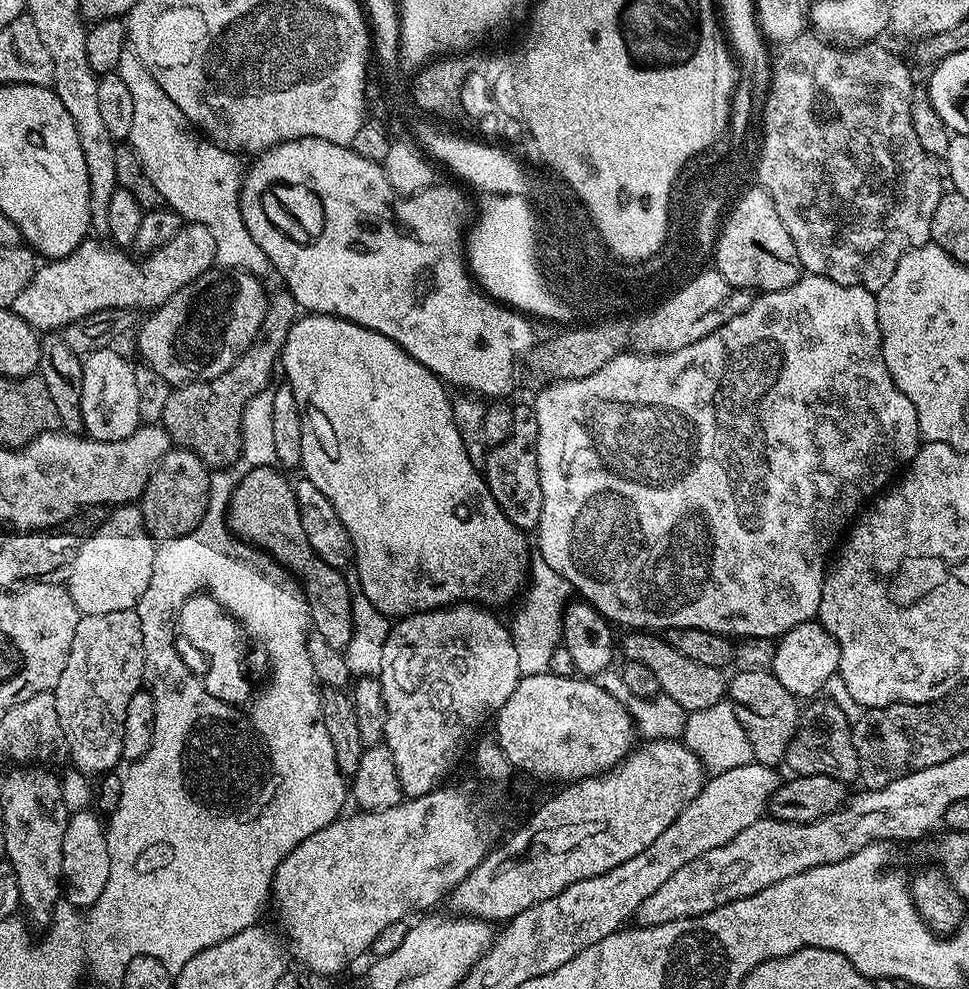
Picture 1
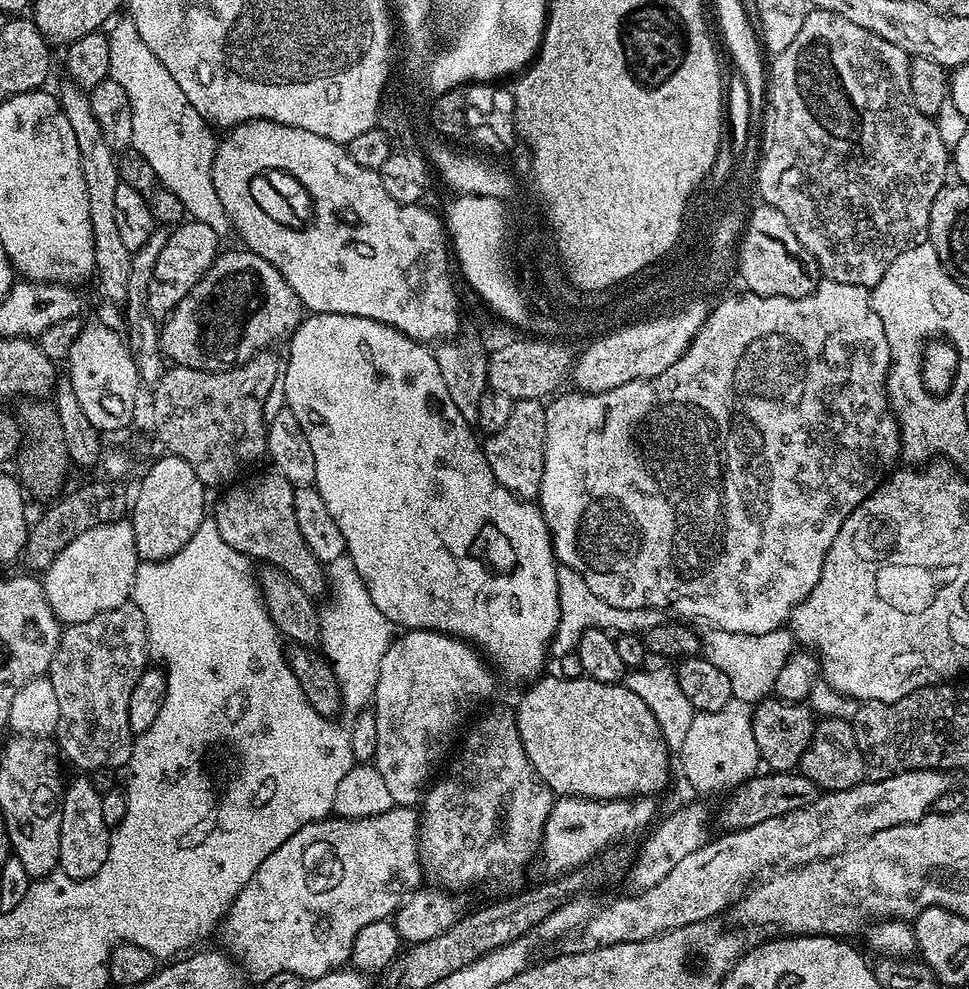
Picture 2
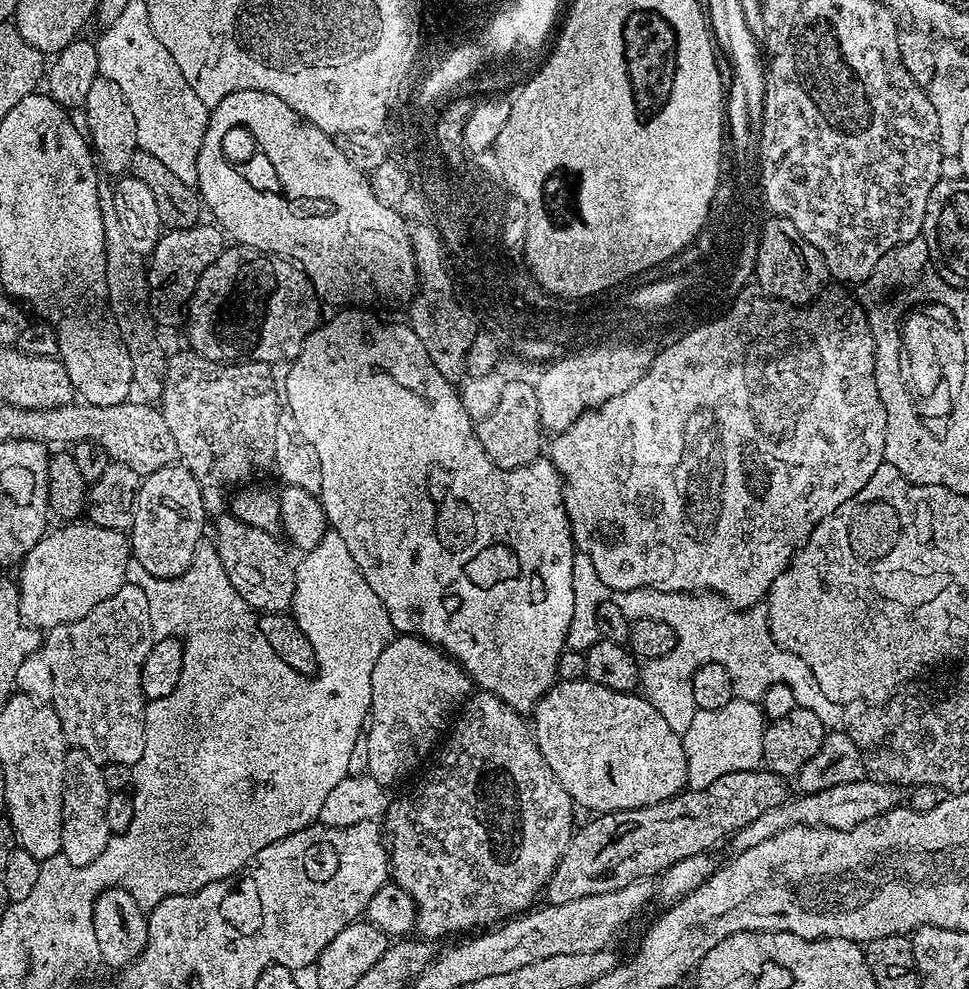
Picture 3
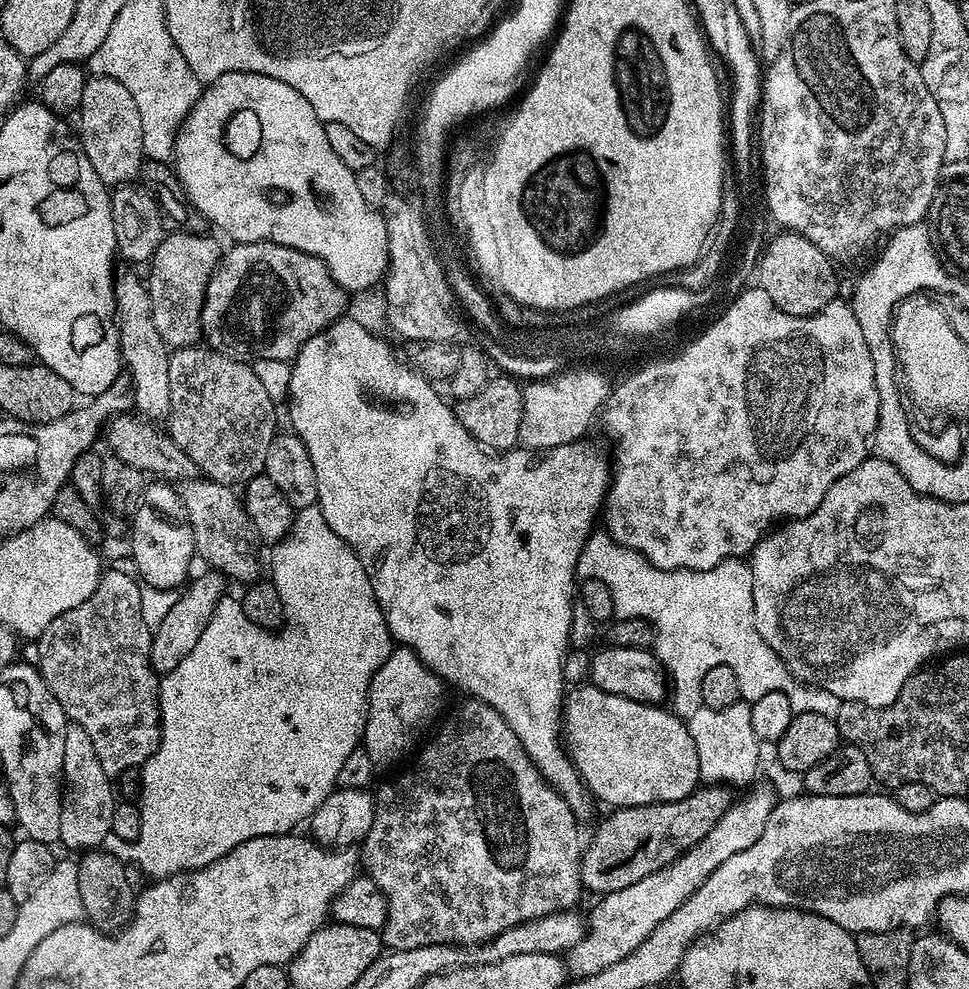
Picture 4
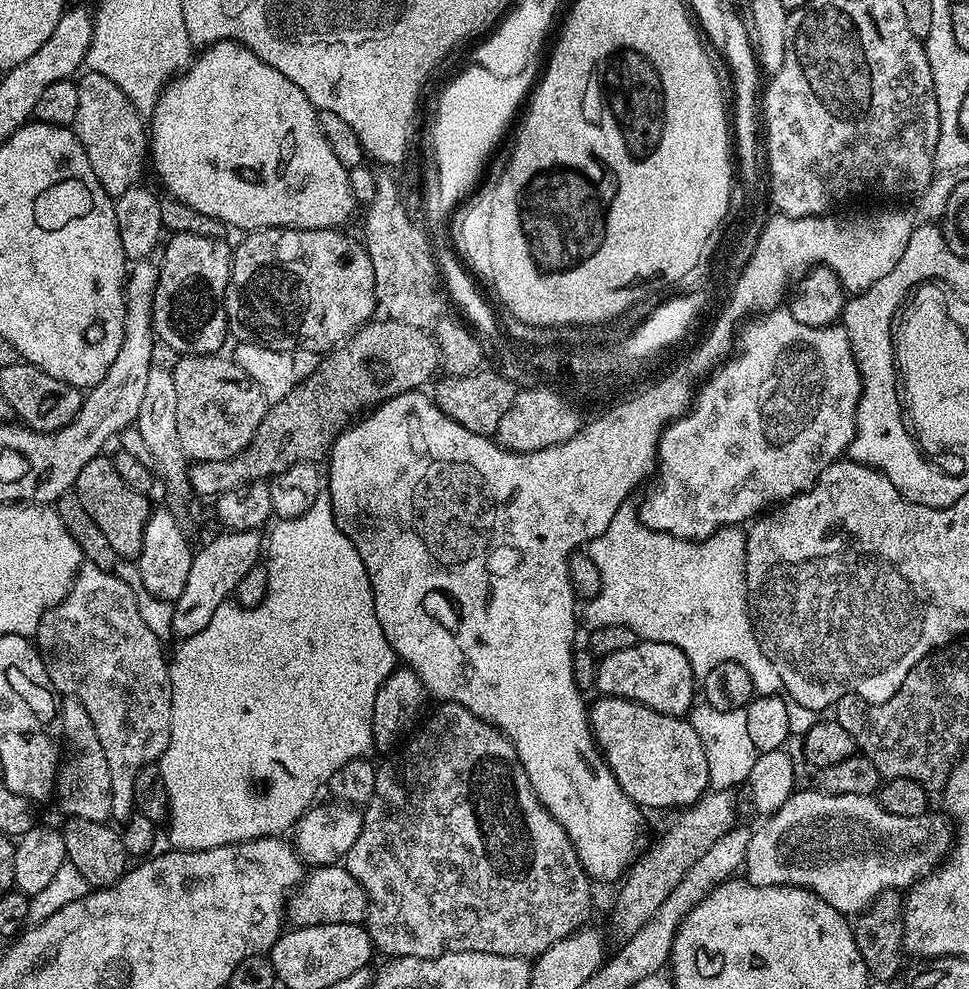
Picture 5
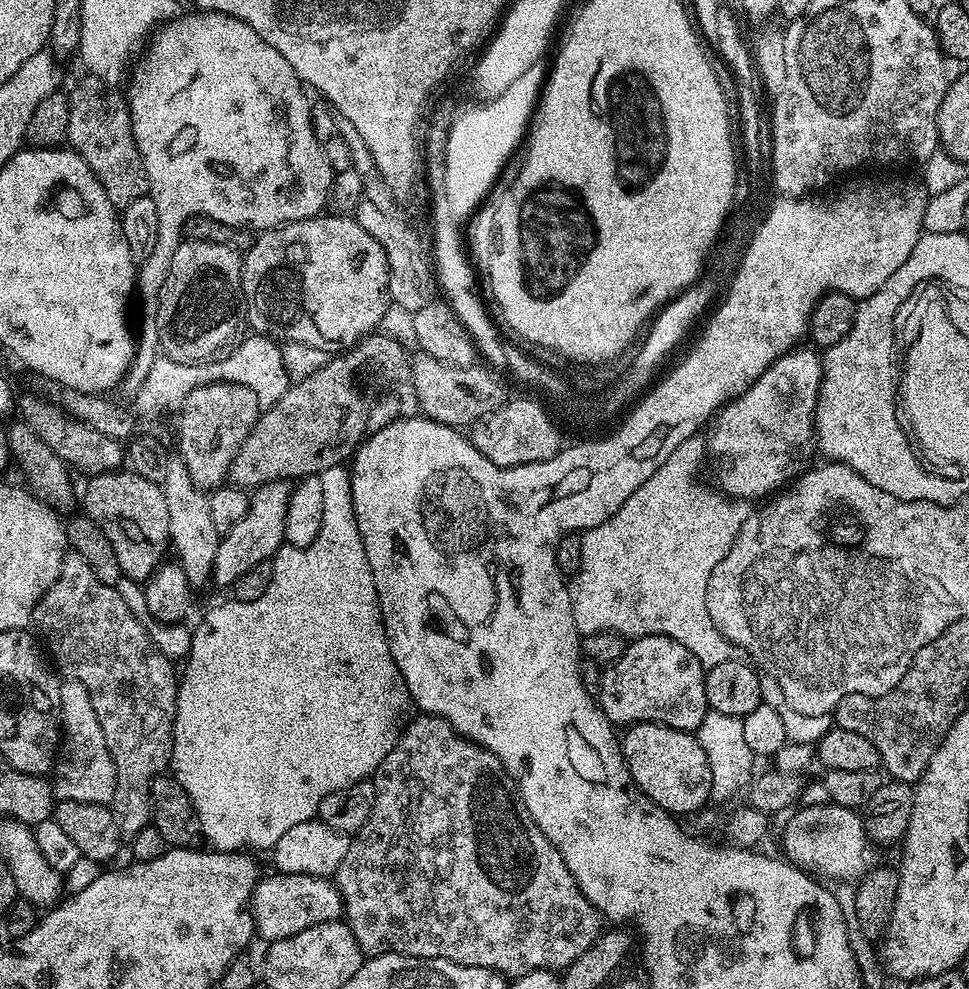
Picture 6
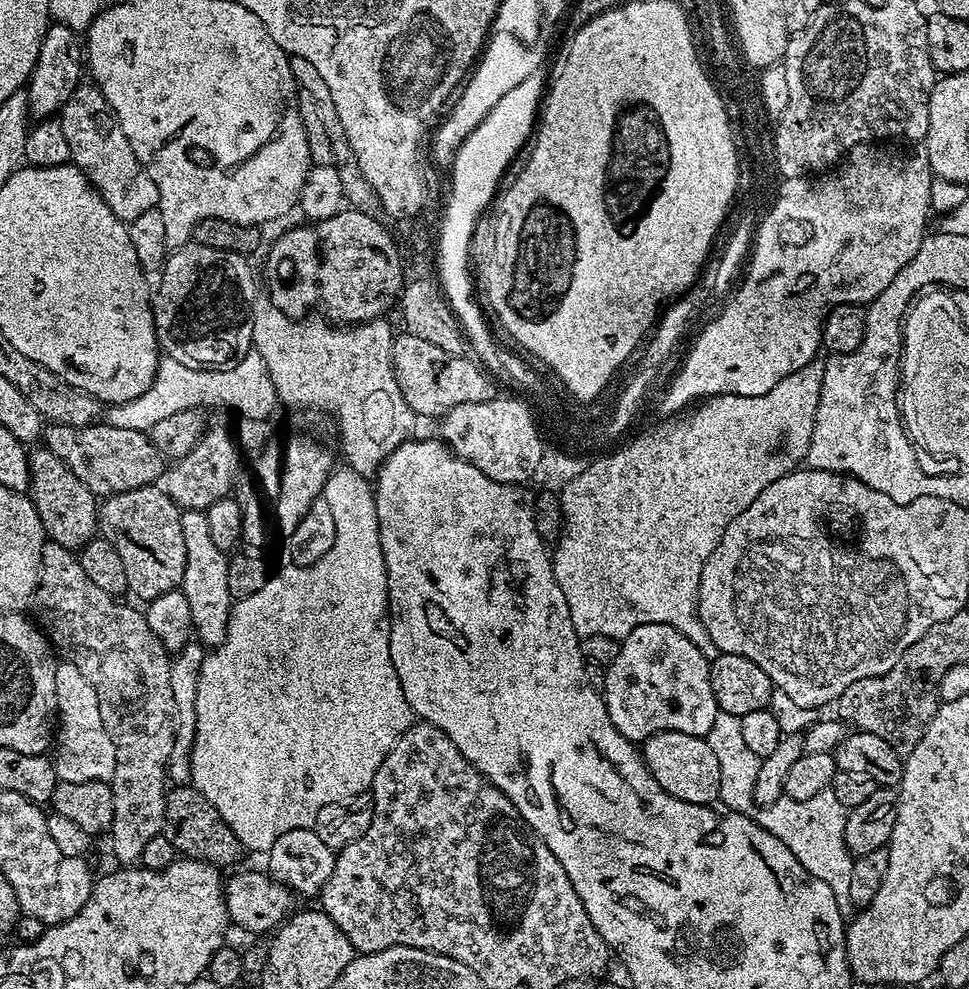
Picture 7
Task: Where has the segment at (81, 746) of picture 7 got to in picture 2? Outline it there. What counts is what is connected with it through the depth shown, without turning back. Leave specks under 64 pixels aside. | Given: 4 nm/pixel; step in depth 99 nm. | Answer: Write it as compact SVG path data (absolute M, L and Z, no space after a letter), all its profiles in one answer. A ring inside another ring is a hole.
M80 774L73 784L64 789L64 801L60 807L62 822L60 823L60 863L59 871L75 880L85 880L98 870L102 870L102 862L106 862L108 838L110 830L106 826L106 818L102 818L102 793L94 790L91 779Z

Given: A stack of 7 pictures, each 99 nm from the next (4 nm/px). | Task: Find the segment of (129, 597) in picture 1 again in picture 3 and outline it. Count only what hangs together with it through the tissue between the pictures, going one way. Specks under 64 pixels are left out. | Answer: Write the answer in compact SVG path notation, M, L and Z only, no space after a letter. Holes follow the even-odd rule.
M68 522L64 528L45 531L40 541L22 558L20 580L18 579L18 595L20 598L20 614L31 627L37 630L47 630L74 622L98 602L110 598L110 594L117 591L125 583L125 557L120 557L120 540L115 531L110 528L100 528L91 522Z

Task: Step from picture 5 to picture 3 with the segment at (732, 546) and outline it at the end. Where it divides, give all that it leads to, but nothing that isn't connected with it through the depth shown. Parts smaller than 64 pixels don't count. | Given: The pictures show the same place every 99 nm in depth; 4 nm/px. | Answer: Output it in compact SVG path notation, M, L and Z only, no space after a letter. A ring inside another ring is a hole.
M656 590L652 595L653 617L665 620L674 637L672 648L651 665L652 680L642 684L643 695L666 718L670 728L681 734L690 730L694 714L698 710L694 702L694 674L704 664L721 664L738 685L741 700L763 701L766 690L775 684L784 684L784 678L802 676L804 668L798 668L797 655L778 646L771 632L752 629L749 613L737 610L723 596L707 590L699 594Z

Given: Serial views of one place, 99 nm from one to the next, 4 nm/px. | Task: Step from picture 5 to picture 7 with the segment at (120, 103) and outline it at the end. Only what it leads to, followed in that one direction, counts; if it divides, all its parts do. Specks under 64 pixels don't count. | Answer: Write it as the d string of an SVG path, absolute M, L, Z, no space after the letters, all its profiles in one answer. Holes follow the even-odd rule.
M81 82L60 109L58 119L62 134L66 134L66 142L70 142L71 163L82 170L82 174L98 190L106 206L110 206L110 210L114 210L120 220L131 222L142 218L146 210L160 204L154 178L150 178L144 164L138 162L138 154L134 154L122 130L120 119L116 117L102 90L95 83Z

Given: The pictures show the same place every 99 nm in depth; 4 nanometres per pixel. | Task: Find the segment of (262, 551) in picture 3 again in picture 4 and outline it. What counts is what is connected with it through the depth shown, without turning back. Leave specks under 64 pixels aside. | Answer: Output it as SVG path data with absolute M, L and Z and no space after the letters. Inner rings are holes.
M203 477L179 481L175 485L187 510L187 520L194 534L196 553L221 575L234 578L241 584L253 583L258 577L258 564L252 548L254 534L245 514L241 497L223 481L213 481Z

